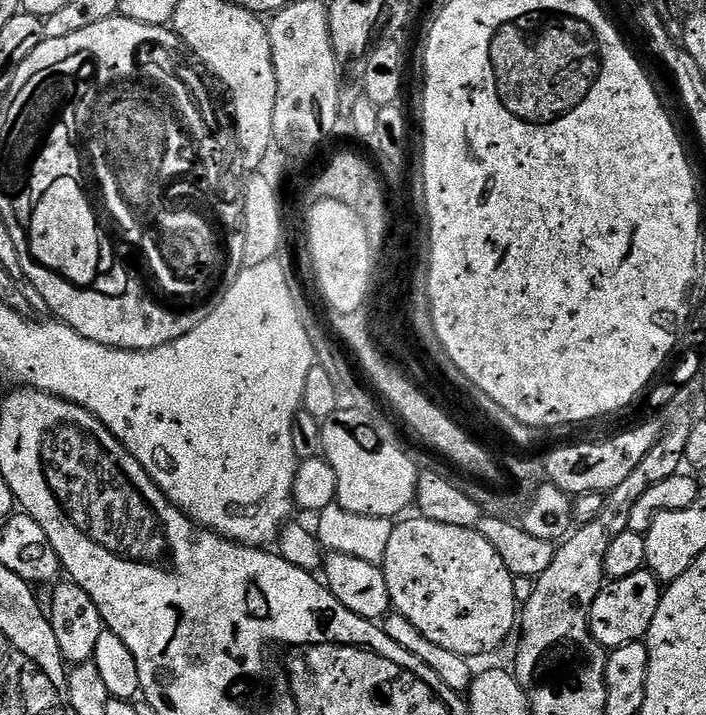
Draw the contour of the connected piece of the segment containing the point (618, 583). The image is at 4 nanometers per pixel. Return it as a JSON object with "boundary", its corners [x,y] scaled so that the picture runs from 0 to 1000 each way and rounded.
{"boundary":[[[916,797],[892,803],[892,808],[861,811],[836,853],[839,891],[858,909],[911,897],[921,881],[921,870],[926,870],[926,859],[932,859],[936,832],[935,813]]]}

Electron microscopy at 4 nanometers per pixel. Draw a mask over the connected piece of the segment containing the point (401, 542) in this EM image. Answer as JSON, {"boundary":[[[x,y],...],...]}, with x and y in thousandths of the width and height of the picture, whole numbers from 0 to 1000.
{"boundary":[[[599,724],[588,726],[568,726],[559,734],[557,747],[552,750],[552,758],[550,758],[547,765],[541,796],[545,803],[547,818],[551,821],[555,850],[562,856],[568,856],[575,864],[581,864],[581,870],[586,870],[586,876],[592,876],[592,881],[598,881],[598,887],[603,887],[603,892],[609,892],[609,898],[616,898],[618,902],[627,903],[632,909],[639,909],[642,915],[673,920],[673,917],[686,917],[690,912],[697,912],[701,906],[711,905],[718,898],[720,888],[724,884],[727,888],[728,880],[732,877],[734,846],[728,834],[727,807],[722,803],[722,797],[717,797],[717,786],[711,786],[711,780],[705,780],[705,769],[700,769],[700,764],[694,764],[694,758],[688,758],[688,752],[683,752],[683,747],[674,738],[632,736],[632,730],[615,730]]]}

